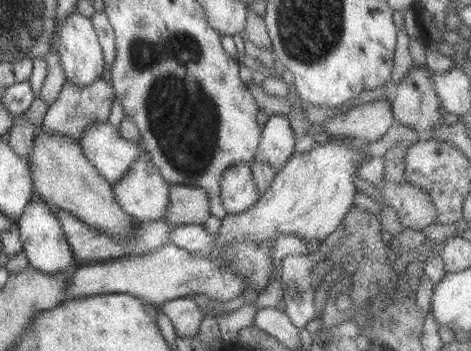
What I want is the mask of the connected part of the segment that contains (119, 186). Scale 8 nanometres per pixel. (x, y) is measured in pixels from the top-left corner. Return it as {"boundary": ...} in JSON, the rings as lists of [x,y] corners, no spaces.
{"boundary":[[[140,151],[140,155],[134,159],[134,163],[128,167],[128,171],[116,183],[112,183],[111,185],[112,196],[120,204],[120,208],[124,210],[126,215],[137,221],[164,220],[166,205],[168,205],[168,187],[170,184],[160,176],[158,168],[152,164],[144,151]]]}

